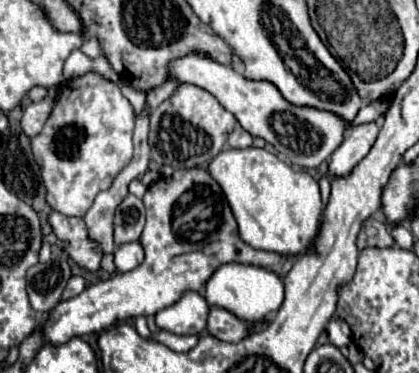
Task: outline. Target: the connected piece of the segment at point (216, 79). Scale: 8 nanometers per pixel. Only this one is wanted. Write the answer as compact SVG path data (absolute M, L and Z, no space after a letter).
M198 53L174 61L174 65L170 65L170 79L192 83L210 91L218 99L218 103L226 111L230 111L252 137L262 137L264 141L274 145L276 151L290 163L306 169L318 167L342 143L344 131L348 129L348 125L338 115L290 105L272 83L248 81L232 67L218 65L216 61L210 61L210 57L202 57Z

